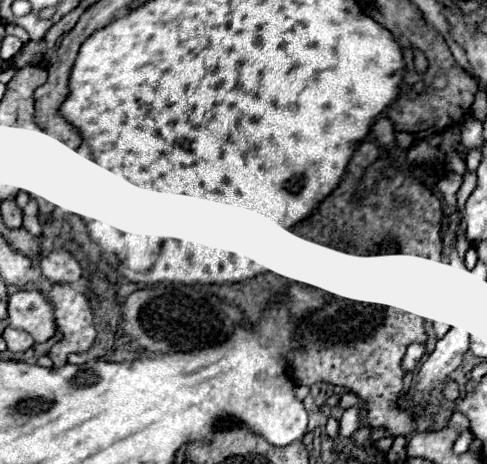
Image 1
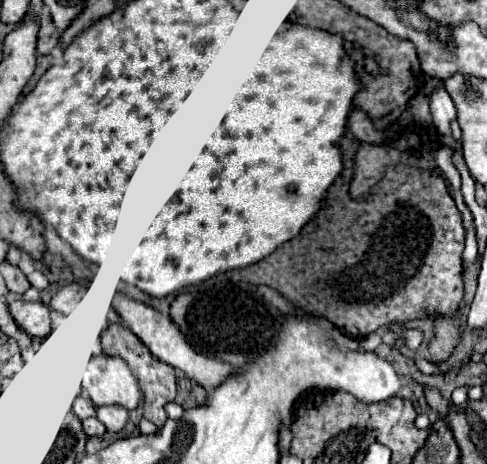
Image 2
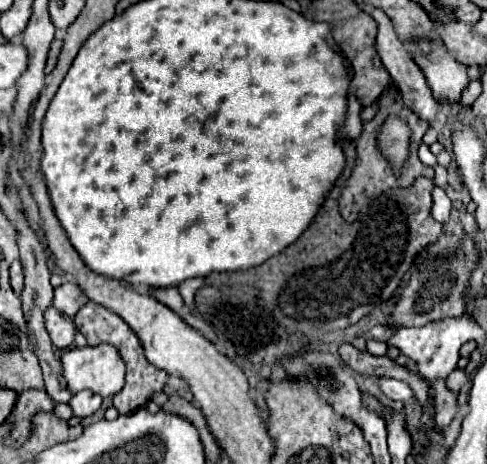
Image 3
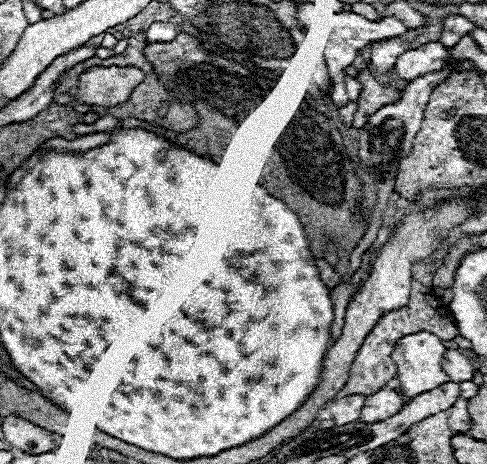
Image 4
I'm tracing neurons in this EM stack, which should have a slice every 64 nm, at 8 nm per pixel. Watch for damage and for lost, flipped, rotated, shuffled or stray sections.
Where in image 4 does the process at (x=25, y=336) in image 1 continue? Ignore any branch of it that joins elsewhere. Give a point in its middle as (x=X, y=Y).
(x=458, y=365)

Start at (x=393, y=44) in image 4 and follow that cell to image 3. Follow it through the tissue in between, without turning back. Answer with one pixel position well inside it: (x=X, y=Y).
(x=401, y=392)

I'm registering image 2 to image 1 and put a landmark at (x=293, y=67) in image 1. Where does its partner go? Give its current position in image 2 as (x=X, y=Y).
(x=243, y=102)

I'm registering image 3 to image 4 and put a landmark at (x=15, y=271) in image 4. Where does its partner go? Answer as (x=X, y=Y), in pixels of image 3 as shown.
(x=229, y=19)

